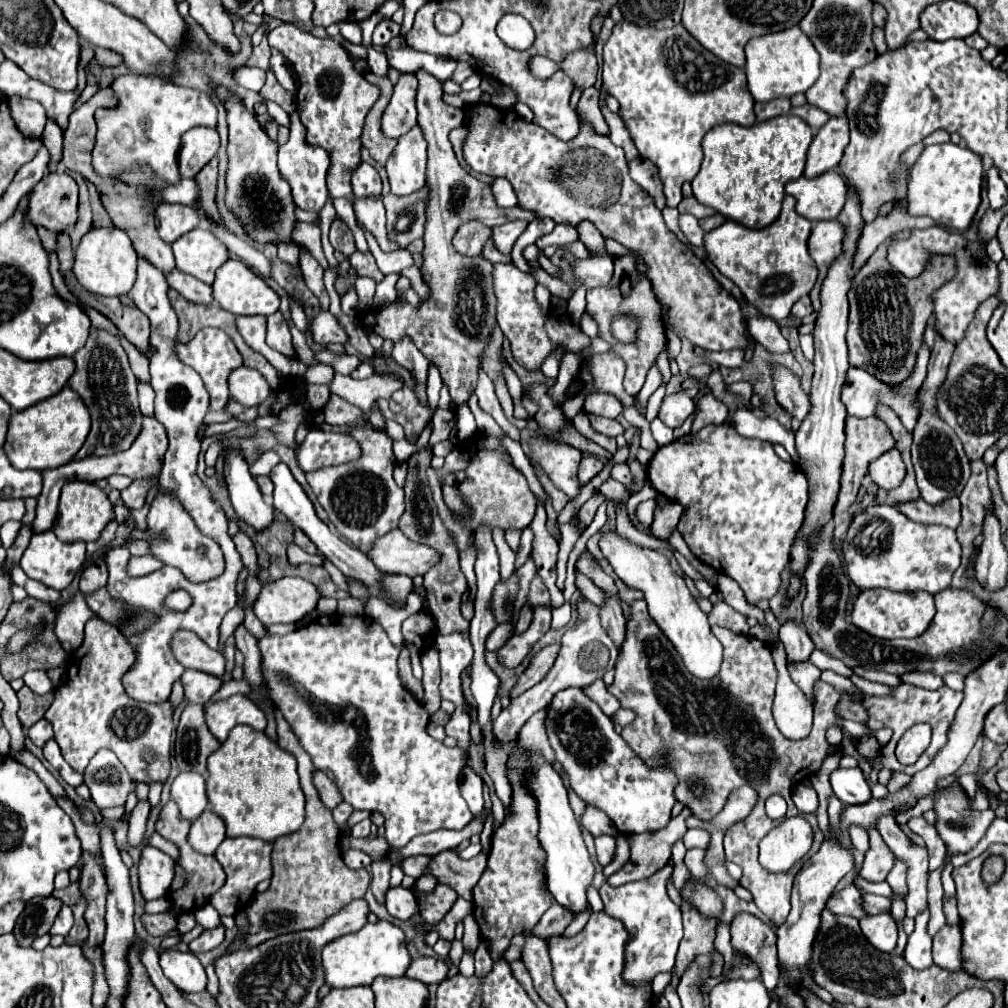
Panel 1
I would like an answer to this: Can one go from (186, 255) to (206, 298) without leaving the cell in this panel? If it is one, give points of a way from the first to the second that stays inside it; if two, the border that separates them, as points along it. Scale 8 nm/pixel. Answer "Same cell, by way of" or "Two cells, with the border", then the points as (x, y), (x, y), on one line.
Two cells, with the border (175, 267), (211, 285)

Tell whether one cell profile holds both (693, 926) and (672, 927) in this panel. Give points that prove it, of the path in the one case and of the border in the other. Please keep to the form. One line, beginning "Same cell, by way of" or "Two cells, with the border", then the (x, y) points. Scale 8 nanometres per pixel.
Two cells, with the border (675, 967), (676, 954), (678, 952), (679, 944), (683, 938), (681, 908)

